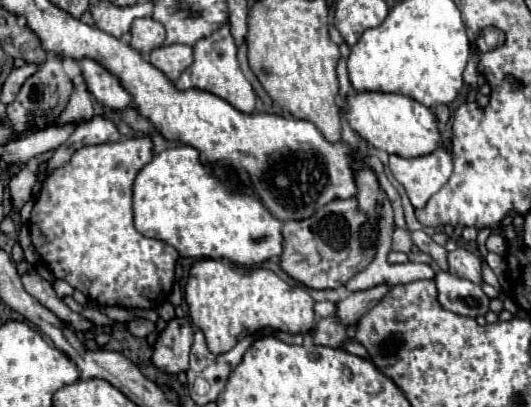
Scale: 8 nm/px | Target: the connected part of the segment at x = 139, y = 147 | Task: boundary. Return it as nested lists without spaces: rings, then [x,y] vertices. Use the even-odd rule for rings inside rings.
[[[128,138],[116,144],[84,146],[74,152],[66,166],[58,168],[42,182],[42,190],[32,208],[30,236],[42,264],[54,274],[54,278],[68,282],[74,290],[86,294],[88,300],[102,306],[158,308],[172,292],[178,252],[162,240],[142,236],[132,220],[132,182],[138,170],[150,160],[150,138]]]

